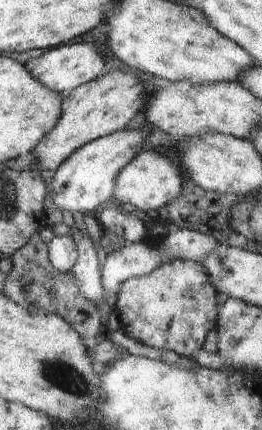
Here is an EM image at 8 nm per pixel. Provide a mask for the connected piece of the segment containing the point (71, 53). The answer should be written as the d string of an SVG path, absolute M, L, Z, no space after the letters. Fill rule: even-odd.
M63 44L42 54L38 66L30 71L47 87L66 95L84 82L100 78L110 71L94 44Z

